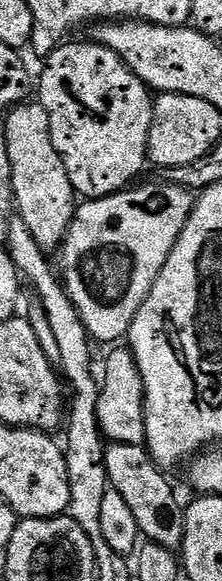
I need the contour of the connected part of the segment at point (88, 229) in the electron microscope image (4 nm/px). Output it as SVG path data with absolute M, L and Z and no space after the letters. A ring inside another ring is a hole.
M165 180L154 182L151 186L137 186L120 190L107 198L83 201L75 209L70 230L60 247L60 281L95 343L114 342L117 338L125 339L129 335L130 325L140 304L148 296L156 276L164 268L172 248L177 244L188 216L194 210L195 195L183 186L173 186Z

